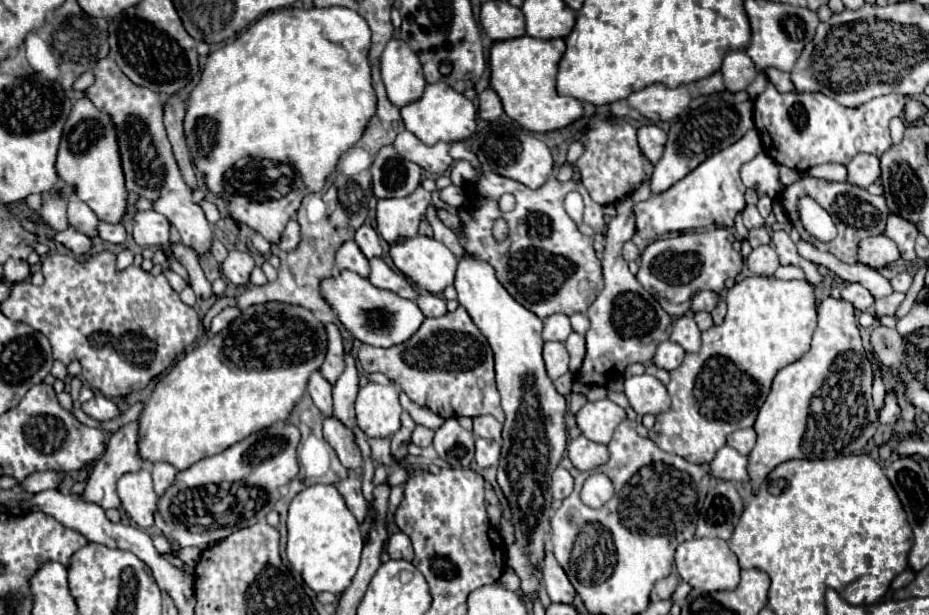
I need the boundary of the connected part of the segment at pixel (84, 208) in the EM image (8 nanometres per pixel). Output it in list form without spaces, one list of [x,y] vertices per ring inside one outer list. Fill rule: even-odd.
[[[73,199],[67,207],[67,215],[69,215],[69,223],[71,227],[75,227],[77,231],[85,233],[87,237],[95,237],[97,235],[97,225],[99,225],[99,217],[91,211],[91,207],[79,199]]]

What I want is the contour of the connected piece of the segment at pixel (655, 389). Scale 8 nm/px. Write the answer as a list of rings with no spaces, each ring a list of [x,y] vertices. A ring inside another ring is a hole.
[[[637,375],[625,379],[625,395],[637,415],[659,415],[671,407],[669,393],[653,375]]]

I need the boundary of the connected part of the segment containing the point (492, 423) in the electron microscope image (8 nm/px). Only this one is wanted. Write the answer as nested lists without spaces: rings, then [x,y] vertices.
[[[493,415],[473,417],[473,435],[483,437],[483,439],[493,439],[493,441],[501,444],[501,423]]]

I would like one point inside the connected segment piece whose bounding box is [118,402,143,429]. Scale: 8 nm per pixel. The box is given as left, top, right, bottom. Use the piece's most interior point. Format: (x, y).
(133, 412)

